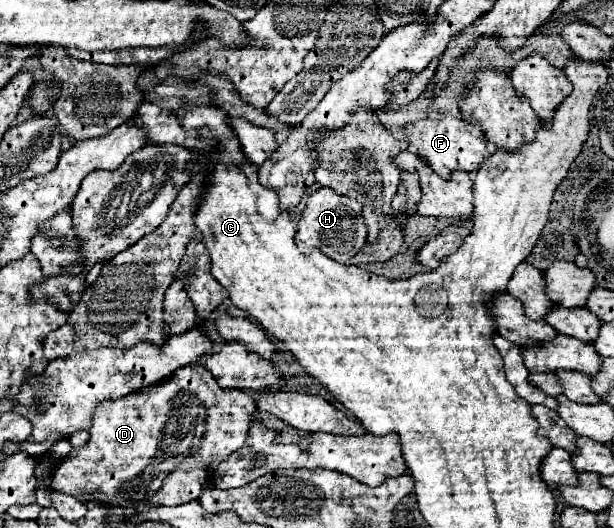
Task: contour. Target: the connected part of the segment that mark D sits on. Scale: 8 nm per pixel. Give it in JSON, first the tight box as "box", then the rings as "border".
{"box":[51,363,257,511],"border":[[[191,363],[189,367],[179,367],[169,379],[153,387],[99,403],[93,413],[89,441],[83,447],[71,449],[71,453],[57,465],[51,489],[69,493],[81,501],[99,499],[135,511],[187,503],[201,495],[205,481],[209,481],[219,463],[247,441],[247,431],[253,423],[255,411],[257,407],[251,393],[219,387],[203,365]]]}

